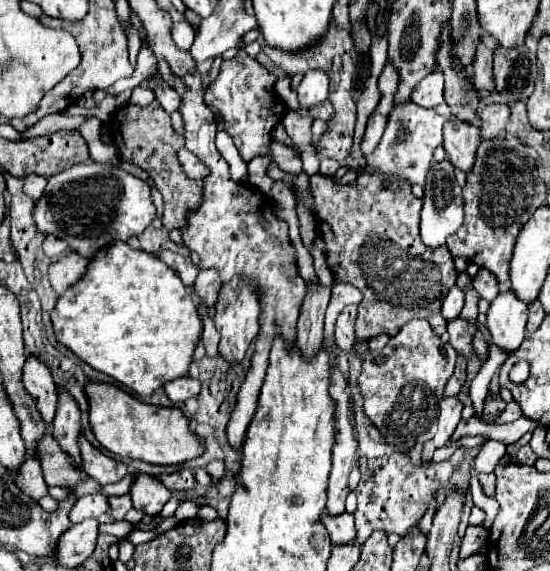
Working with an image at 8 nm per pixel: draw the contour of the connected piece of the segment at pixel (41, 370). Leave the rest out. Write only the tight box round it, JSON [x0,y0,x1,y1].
[23,355,57,425]

